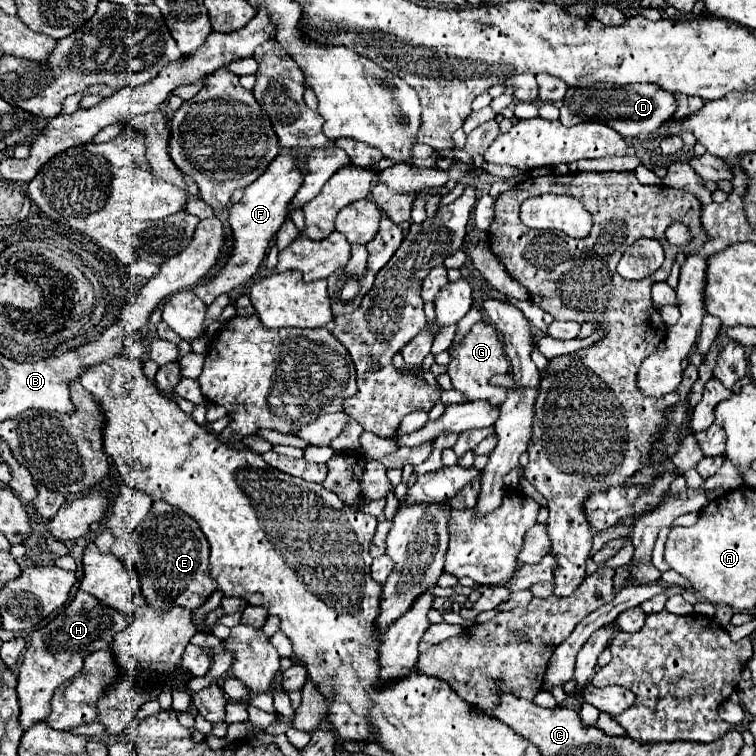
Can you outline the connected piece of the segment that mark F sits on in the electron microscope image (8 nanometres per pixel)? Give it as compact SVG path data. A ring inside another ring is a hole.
M280 153L270 163L266 173L262 173L258 177L258 181L250 183L244 189L244 197L240 199L240 203L230 207L228 223L230 223L234 243L232 243L232 251L230 251L230 257L228 257L224 269L220 269L212 277L212 281L204 281L192 289L206 305L210 305L218 295L230 293L234 287L246 283L258 271L258 267L266 255L266 249L270 247L276 231L286 221L288 203L296 195L300 185L302 185L302 171L298 169L292 153Z

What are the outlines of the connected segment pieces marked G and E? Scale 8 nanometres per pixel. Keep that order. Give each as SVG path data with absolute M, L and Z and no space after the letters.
M478 321L468 333L466 337L460 341L460 345L456 349L450 349L450 363L448 363L448 375L452 379L454 389L458 389L460 393L464 393L468 399L486 399L490 403L494 403L496 407L502 403L502 399L506 399L506 389L502 387L492 387L488 381L492 377L492 373L508 373L508 359L504 355L504 345L498 339L498 333L492 325Z
M154 501L150 513L136 527L134 535L116 541L112 553L140 575L142 595L154 611L166 611L174 605L194 611L216 591L216 581L210 577L210 545L206 535L190 515L166 501Z

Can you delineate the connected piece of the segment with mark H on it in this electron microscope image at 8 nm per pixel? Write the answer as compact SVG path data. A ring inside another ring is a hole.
M78 591L74 601L58 617L54 617L48 625L32 631L30 645L24 651L16 687L20 699L18 721L24 731L50 715L50 699L54 695L54 689L66 679L78 675L84 657L94 651L108 649L114 641L114 635L120 633L128 623L130 617L122 615L120 611L110 611L110 607L102 607L102 603L98 603L98 599L94 599L92 595L84 595L82 591Z

